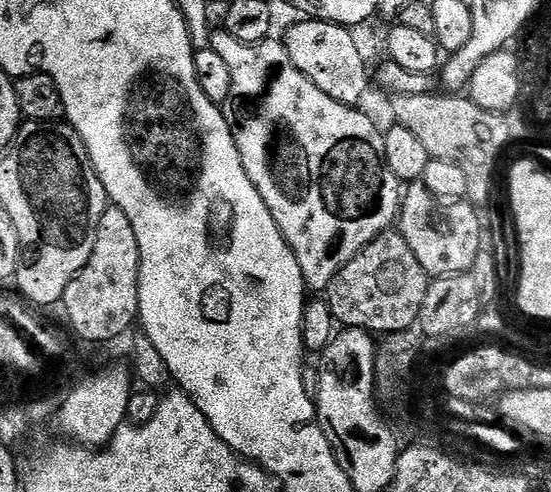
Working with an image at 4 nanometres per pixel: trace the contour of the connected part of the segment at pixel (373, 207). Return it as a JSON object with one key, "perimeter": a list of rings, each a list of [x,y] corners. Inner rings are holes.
{"perimeter":[[[217,28],[213,32],[211,49],[219,52],[219,56],[223,56],[227,68],[231,68],[231,92],[227,103],[227,117],[233,127],[235,144],[239,148],[239,156],[243,160],[243,168],[247,172],[251,184],[255,184],[259,196],[263,196],[263,204],[267,204],[275,224],[281,229],[281,235],[284,236],[286,244],[292,248],[306,287],[310,291],[328,291],[331,280],[335,280],[337,273],[364,246],[371,244],[371,240],[375,240],[390,229],[398,221],[401,212],[403,184],[395,176],[395,172],[391,172],[391,168],[387,168],[387,155],[383,153],[385,135],[382,127],[377,127],[364,114],[364,109],[339,104],[335,100],[331,100],[331,96],[327,96],[327,92],[315,88],[315,84],[311,80],[307,80],[307,76],[303,76],[303,72],[299,72],[299,68],[295,68],[295,64],[291,64],[291,56],[287,56],[284,41],[278,40],[276,37],[270,36],[255,44],[243,44],[243,40],[235,40],[235,36],[231,36],[231,32],[227,32],[224,28]]]}

